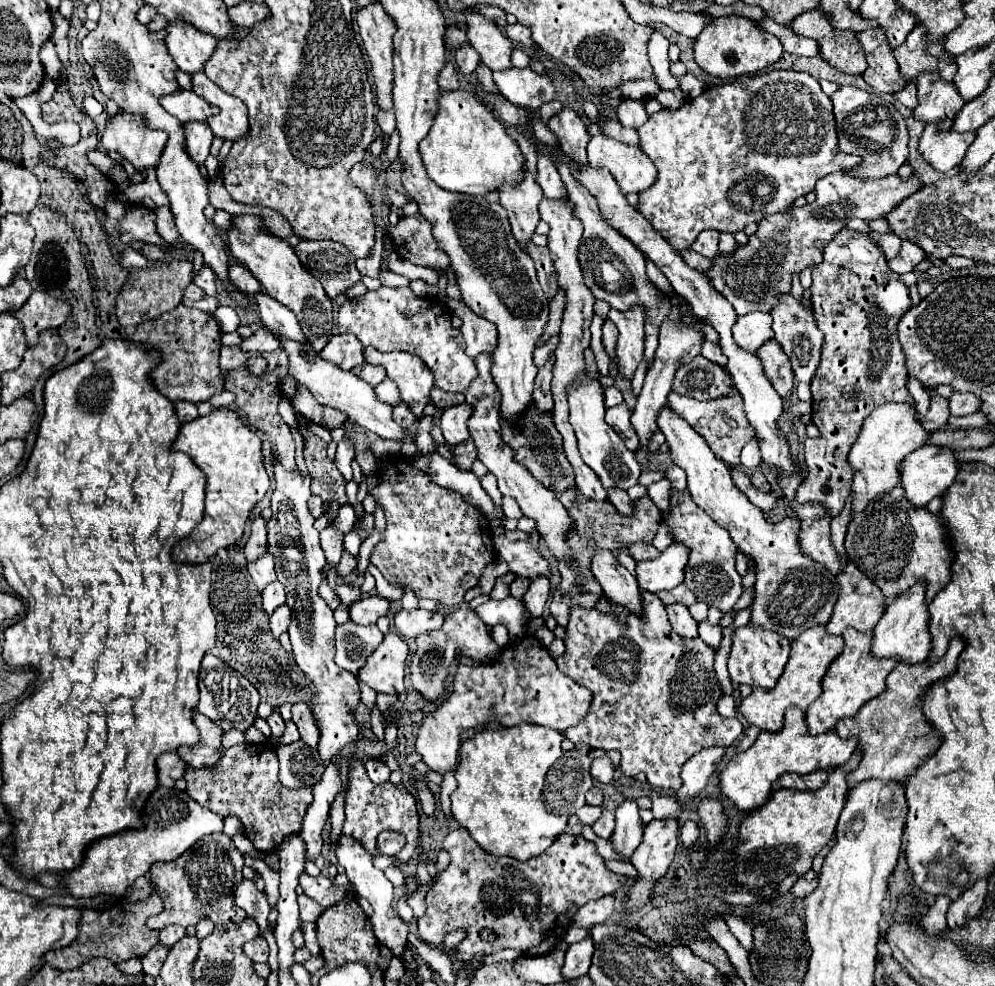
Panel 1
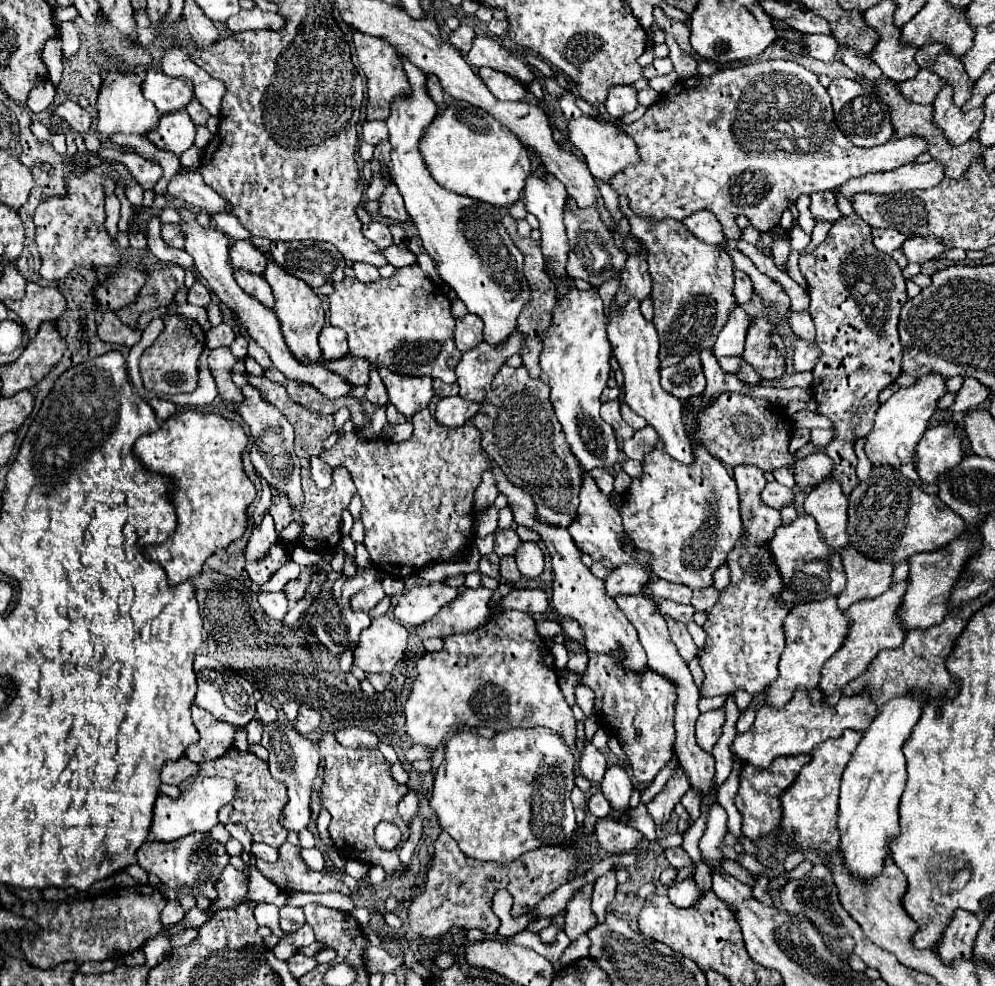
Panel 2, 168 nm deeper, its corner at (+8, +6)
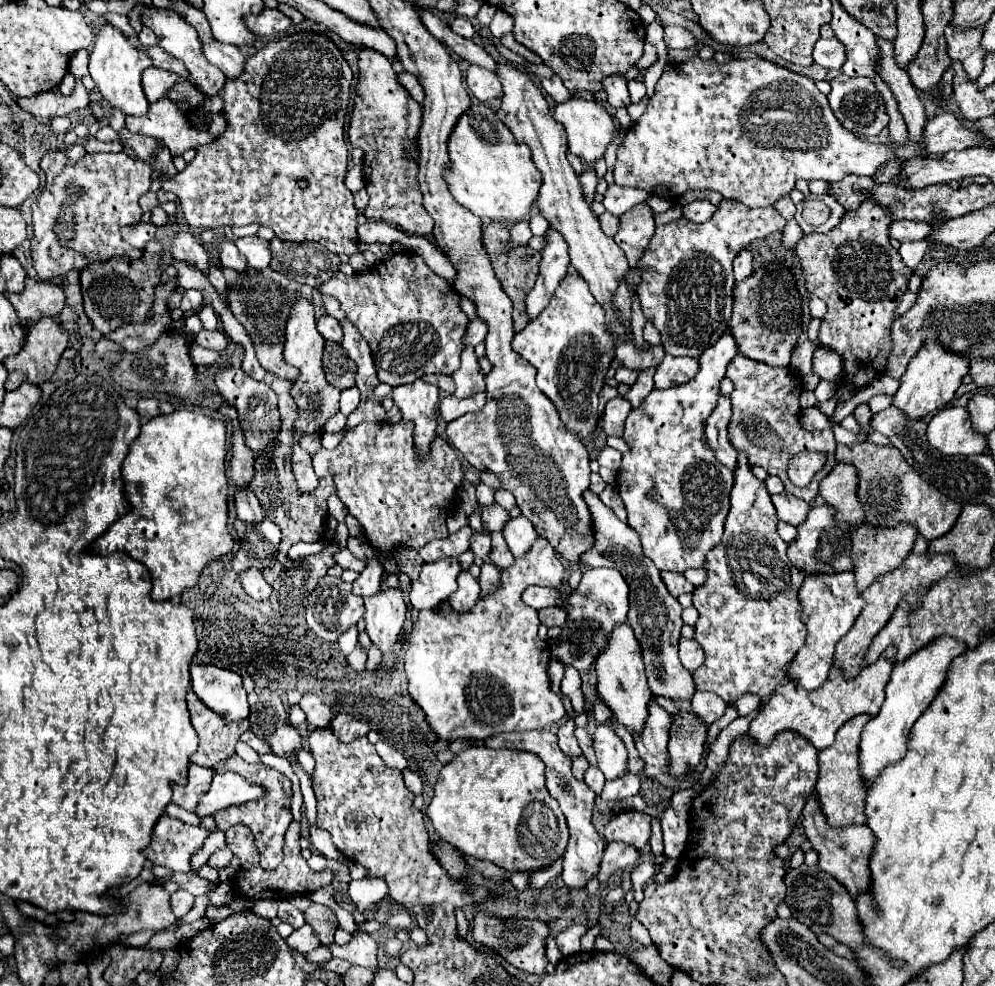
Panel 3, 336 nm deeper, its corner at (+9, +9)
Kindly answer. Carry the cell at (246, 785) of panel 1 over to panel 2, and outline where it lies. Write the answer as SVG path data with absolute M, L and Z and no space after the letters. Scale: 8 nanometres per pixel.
M230 749L230 753L226 753L226 757L218 757L214 761L206 761L206 763L198 765L198 773L194 777L190 777L190 781L182 781L182 785L178 785L178 789L188 791L190 785L196 781L196 777L228 777L228 779L234 779L234 783L238 785L238 797L234 797L234 801L230 801L230 805L224 805L218 813L220 823L240 823L252 833L254 841L260 841L260 843L266 843L272 847L280 847L286 841L288 831L278 821L278 817L288 801L286 785L282 785L270 777L266 761L258 759L256 755L252 755L248 751L242 753L238 749Z

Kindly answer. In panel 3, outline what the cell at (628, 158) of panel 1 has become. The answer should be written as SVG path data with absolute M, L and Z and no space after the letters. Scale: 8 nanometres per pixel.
M569 96L567 102L561 102L561 104L555 106L553 118L565 126L567 142L569 142L569 152L575 154L575 156L579 156L587 164L593 164L599 158L603 158L607 146L611 144L611 140L617 134L615 122L611 118L611 114L607 114L607 110L601 106L601 102L589 102L585 98Z

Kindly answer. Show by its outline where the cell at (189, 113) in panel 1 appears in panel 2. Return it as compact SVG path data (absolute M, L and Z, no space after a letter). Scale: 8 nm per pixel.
M150 69L142 81L142 93L160 113L174 113L186 109L194 99L194 87L186 79L174 79L160 69Z

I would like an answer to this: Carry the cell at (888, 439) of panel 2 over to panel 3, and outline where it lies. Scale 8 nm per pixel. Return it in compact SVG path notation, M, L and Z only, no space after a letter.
M925 340L921 350L911 358L907 372L901 378L901 388L893 396L893 406L901 408L913 420L923 418L935 412L937 408L945 408L953 400L957 388L963 382L963 376L967 374L969 374L969 358L965 358L963 354L953 354L939 342Z

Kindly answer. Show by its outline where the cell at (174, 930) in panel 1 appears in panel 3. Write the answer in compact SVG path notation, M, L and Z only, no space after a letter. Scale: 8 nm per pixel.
M177 890L171 894L171 908L173 908L173 914L177 918L183 918L191 908L193 908L193 896L187 892L187 890Z

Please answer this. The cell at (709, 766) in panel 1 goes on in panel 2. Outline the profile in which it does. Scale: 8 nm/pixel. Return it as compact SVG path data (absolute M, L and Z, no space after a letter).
M724 707L716 711L706 711L696 721L696 741L706 751L712 753L712 747L716 745L718 737L722 735L724 725Z

